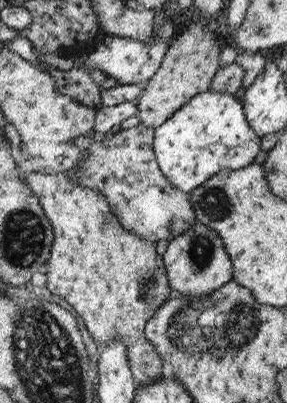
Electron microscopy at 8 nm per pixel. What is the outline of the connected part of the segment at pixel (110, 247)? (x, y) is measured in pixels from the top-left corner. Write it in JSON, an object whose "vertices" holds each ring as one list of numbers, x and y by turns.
{"vertices":[[78,162,66,171,48,173,48,175,44,175,42,171,34,171,34,173,30,171,26,178,26,183,34,197,38,199,53,232,53,242,48,259,45,261,46,287,52,295,64,299,74,309,74,313,82,319,84,329,88,331,88,335,92,337,98,348,110,342,110,339,118,339,126,345,127,359,136,386,154,383,158,381,158,377,161,377,162,361,154,352,152,345,146,341,144,324,166,299,171,298,162,256,156,253,156,245,152,241,140,239,122,230,122,225,116,221,106,199,98,191,80,187,70,179,70,174,76,171,76,168]]}

